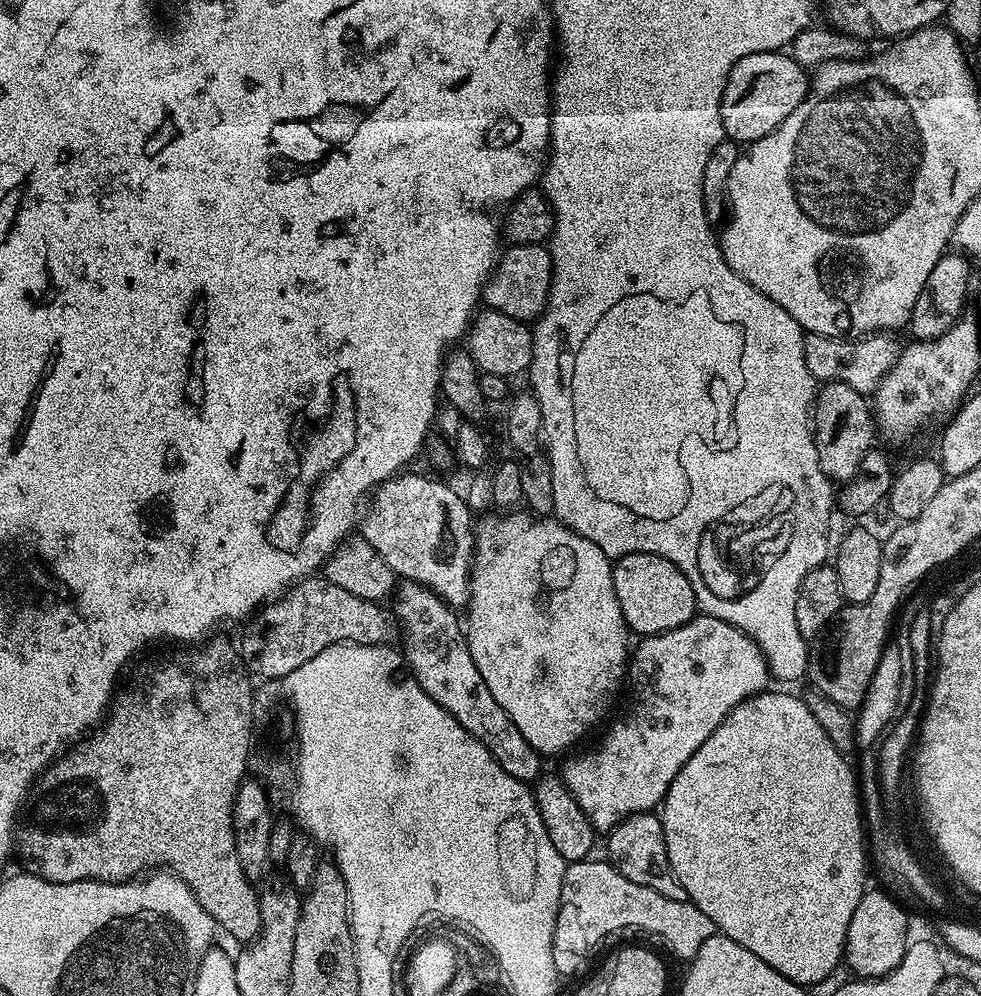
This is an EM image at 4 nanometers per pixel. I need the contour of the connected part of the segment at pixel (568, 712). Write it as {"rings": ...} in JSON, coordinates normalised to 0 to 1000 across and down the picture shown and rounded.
{"rings":[[[522,512],[517,516],[497,516],[493,523],[486,525],[483,530],[483,565],[479,575],[481,593],[475,607],[475,642],[477,652],[483,661],[483,669],[487,669],[487,677],[491,677],[491,685],[495,685],[495,693],[504,697],[508,709],[520,717],[520,725],[532,733],[532,741],[540,745],[540,749],[551,760],[567,759],[578,751],[583,751],[612,722],[620,711],[620,706],[628,699],[632,687],[637,686],[638,672],[642,662],[642,632],[640,626],[634,620],[634,608],[630,608],[630,596],[626,592],[624,579],[625,563],[606,544],[593,540],[585,532],[572,526],[566,520],[547,520],[534,512]]]}

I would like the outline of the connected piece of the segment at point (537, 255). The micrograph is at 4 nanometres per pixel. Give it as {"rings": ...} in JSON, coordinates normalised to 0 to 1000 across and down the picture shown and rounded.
{"rings":[[[522,245],[513,250],[505,273],[493,286],[491,301],[503,313],[511,313],[525,321],[545,323],[559,308],[563,286],[563,254],[555,245]]]}

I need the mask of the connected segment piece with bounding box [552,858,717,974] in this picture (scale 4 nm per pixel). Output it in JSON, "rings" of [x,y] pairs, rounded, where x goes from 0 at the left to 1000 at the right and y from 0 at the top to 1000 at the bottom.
{"rings":[[[608,862],[584,863],[575,873],[571,913],[567,919],[567,933],[563,943],[565,970],[573,978],[585,975],[594,966],[595,959],[611,944],[616,944],[623,936],[632,936],[635,932],[649,932],[652,936],[670,940],[696,966],[705,965],[707,958],[712,958],[712,950],[716,950],[720,942],[731,939],[728,926],[724,926],[724,922],[720,922],[720,918],[716,918],[716,914],[712,914],[712,910],[707,910],[704,904],[679,902],[671,898],[671,894],[663,894],[663,890],[650,890],[650,886],[642,886],[642,882],[635,880],[623,866]]]}

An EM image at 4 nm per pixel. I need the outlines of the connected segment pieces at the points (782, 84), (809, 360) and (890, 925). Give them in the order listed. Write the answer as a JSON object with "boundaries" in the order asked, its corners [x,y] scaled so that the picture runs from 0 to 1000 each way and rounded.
{"boundaries":[[[[798,51],[760,54],[744,70],[736,94],[734,113],[739,138],[758,147],[781,139],[781,135],[809,114],[809,106],[824,93],[825,83],[825,73]]],[[[886,335],[876,339],[857,339],[854,337],[821,336],[820,354],[822,367],[833,384],[862,384],[875,394],[892,395],[899,380],[911,367],[917,357],[918,342],[912,341],[909,335]]],[[[882,895],[875,914],[871,914],[871,922],[866,922],[866,934],[862,934],[860,964],[863,971],[877,982],[902,980],[919,966],[927,947],[926,920],[920,910],[901,896]]]]}

